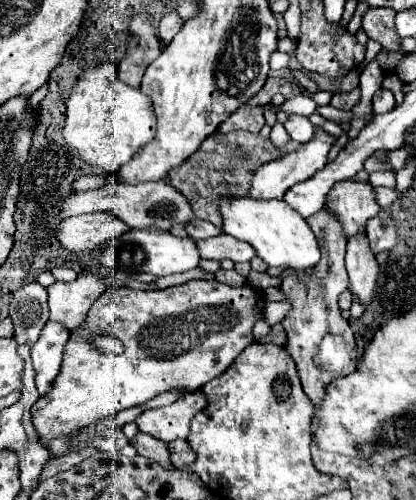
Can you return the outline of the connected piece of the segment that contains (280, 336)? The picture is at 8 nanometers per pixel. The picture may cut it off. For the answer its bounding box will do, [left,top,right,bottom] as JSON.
[260,322,286,346]

